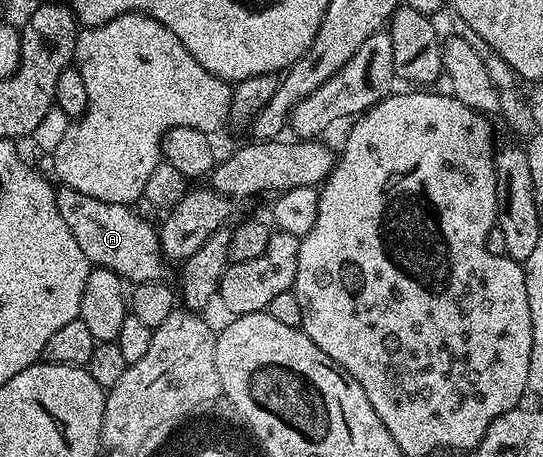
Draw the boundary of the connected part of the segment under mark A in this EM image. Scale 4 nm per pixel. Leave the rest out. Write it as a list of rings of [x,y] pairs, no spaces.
[[[65,185],[56,189],[55,203],[57,212],[61,212],[61,220],[65,220],[69,232],[73,232],[73,240],[77,240],[92,267],[109,268],[131,284],[153,282],[164,277],[165,259],[159,249],[156,227],[151,227],[141,215],[134,214],[130,205],[93,200],[93,196],[85,196],[85,192],[77,192]]]

